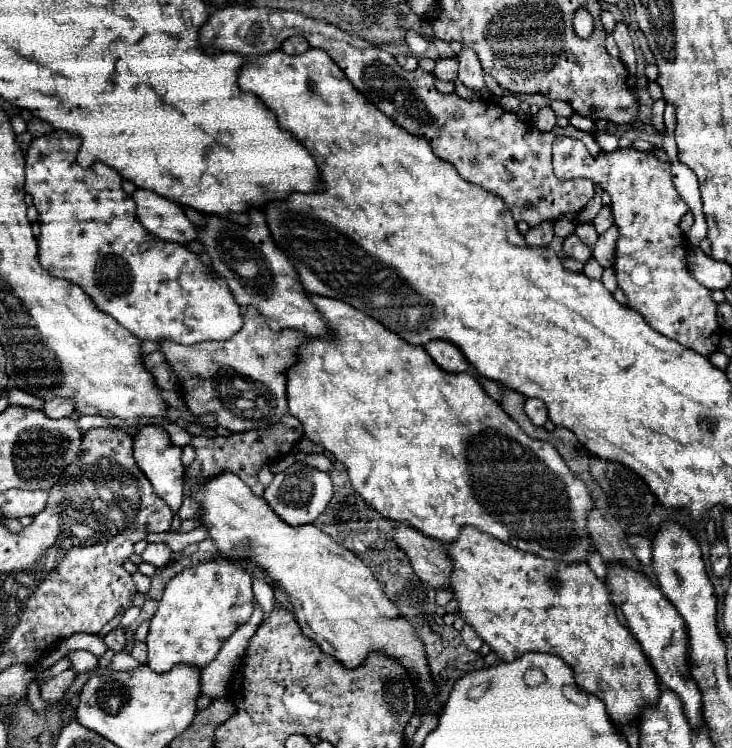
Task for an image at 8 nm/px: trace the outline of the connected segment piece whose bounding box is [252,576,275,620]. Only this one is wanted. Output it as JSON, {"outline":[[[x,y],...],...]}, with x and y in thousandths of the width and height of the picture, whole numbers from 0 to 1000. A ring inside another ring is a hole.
{"outline":[[[347,770],[344,787],[347,798],[354,809],[358,809],[359,814],[359,829],[366,826],[373,811],[374,811],[374,791],[370,783],[362,777],[362,774]]]}

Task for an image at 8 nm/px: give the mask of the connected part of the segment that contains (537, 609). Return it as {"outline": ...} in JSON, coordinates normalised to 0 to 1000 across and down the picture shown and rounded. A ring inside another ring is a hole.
{"outline":[[[628,705],[626,721],[607,726],[609,742],[617,750],[615,787],[626,803],[626,825],[642,836],[650,849],[669,862],[683,884],[702,884],[721,870],[751,873],[770,881],[781,894],[792,921],[820,932],[828,943],[833,961],[852,972],[858,964],[872,961],[880,943],[893,943],[902,929],[899,902],[883,881],[874,860],[861,841],[844,833],[839,809],[833,806],[825,779],[811,769],[803,753],[762,753],[740,747],[719,737],[708,737],[650,705]]]}

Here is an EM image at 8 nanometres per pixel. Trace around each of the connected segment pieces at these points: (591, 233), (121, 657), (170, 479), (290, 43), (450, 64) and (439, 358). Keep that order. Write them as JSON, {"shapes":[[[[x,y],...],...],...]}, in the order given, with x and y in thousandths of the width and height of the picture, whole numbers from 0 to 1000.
{"shapes":[[[[795,298],[795,301],[790,301],[790,303],[787,303],[787,311],[790,311],[790,317],[792,317],[806,333],[811,333],[811,328],[814,328],[814,322],[817,322],[817,311],[814,311],[814,306],[811,306],[809,298]]],[[[172,872],[158,873],[150,886],[150,894],[156,897],[182,896],[191,890],[193,888]]],[[[191,571],[189,579],[180,584],[183,590],[183,614],[186,622],[197,630],[202,643],[208,646],[210,656],[216,664],[221,664],[232,680],[240,686],[249,675],[251,667],[251,654],[249,654],[249,635],[251,635],[251,622],[246,616],[249,598],[238,595],[230,584],[230,579],[221,571]]],[[[404,47],[404,49],[396,49],[391,52],[391,57],[385,57],[385,68],[393,71],[393,74],[407,74],[407,71],[415,71],[423,60],[418,57],[418,52],[413,47]]],[[[607,76],[607,79],[598,79],[598,82],[596,82],[593,100],[596,100],[598,106],[620,108],[620,106],[623,106],[623,98],[626,98],[626,79],[623,79],[623,76]]],[[[593,453],[582,459],[582,469],[607,496],[615,496],[615,499],[642,496],[642,485],[637,485],[637,477],[631,475],[631,469],[623,461],[609,459],[607,453]]]]}

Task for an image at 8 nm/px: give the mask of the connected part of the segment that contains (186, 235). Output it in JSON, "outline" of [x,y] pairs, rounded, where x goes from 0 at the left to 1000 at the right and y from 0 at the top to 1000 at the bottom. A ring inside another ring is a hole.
{"outline":[[[186,253],[180,266],[186,271],[191,298],[208,314],[216,314],[216,320],[257,325],[268,317],[262,298],[251,287],[251,279],[238,269],[199,253]]]}

